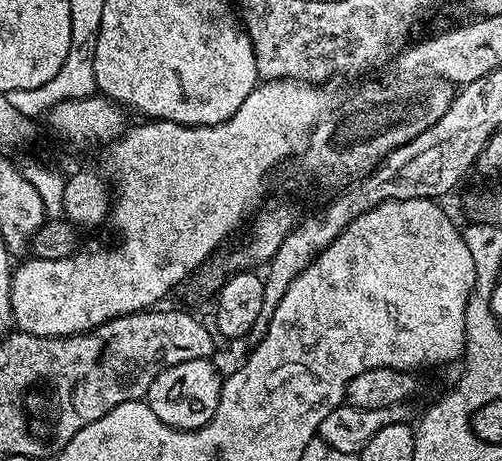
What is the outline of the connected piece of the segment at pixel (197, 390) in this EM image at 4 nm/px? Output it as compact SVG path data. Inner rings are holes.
M190 359L163 369L150 383L146 398L150 411L171 429L201 429L214 415L220 398L222 373L212 363L208 359Z

